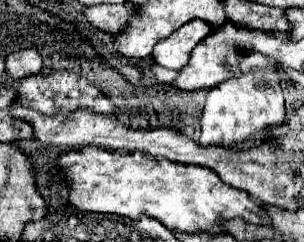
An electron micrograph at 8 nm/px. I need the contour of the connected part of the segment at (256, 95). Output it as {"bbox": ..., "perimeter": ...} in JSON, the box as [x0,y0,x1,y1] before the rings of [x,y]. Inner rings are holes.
{"bbox":[199,51,285,147],"perimeter":[[[249,51],[241,63],[241,77],[227,79],[215,87],[209,89],[203,117],[201,117],[201,139],[199,143],[203,147],[233,147],[235,143],[241,143],[261,129],[279,127],[285,121],[285,103],[281,93],[281,79],[277,75],[277,69],[273,67],[271,59]]]}

